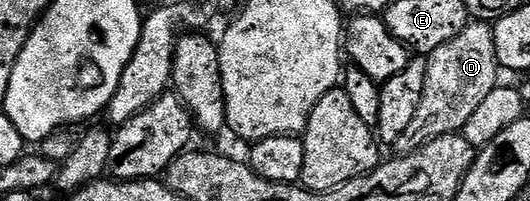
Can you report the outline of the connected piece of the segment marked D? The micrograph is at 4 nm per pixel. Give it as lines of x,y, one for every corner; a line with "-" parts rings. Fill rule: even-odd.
486,21
467,22
466,28
452,41
440,45
440,49
430,52
426,59
424,93
416,109
412,125
408,125
405,137
398,140
399,152
409,153
420,149
428,141
441,135
453,135
466,126
468,117
480,109
484,97
499,86
500,68
494,44
494,29

